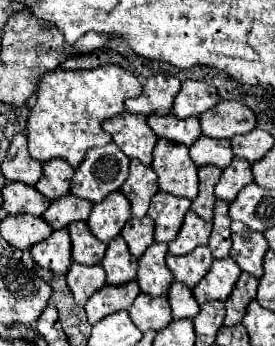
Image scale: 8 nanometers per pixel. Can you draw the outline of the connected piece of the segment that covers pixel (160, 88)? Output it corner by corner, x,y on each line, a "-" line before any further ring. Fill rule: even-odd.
166,74
150,76
138,98
128,98
126,110
132,114
160,114
172,112
172,102
180,92
180,80

